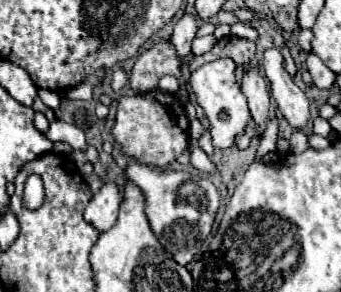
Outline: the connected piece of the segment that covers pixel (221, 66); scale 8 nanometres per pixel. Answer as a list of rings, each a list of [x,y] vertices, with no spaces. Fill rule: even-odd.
[[[217,59],[217,61],[205,63],[193,71],[189,79],[189,87],[191,87],[197,103],[203,107],[209,123],[211,123],[211,137],[213,137],[213,145],[217,149],[231,147],[235,143],[235,137],[239,133],[243,133],[251,121],[247,99],[241,93],[235,71],[237,71],[237,67],[231,59]]]

